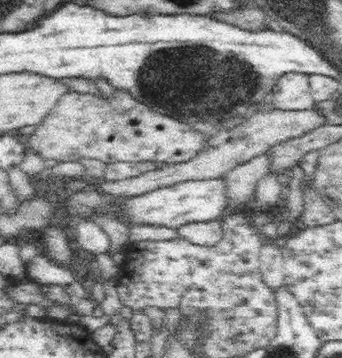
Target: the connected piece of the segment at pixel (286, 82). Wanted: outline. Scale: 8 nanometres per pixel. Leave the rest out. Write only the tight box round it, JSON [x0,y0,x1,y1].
[272,72,315,111]

